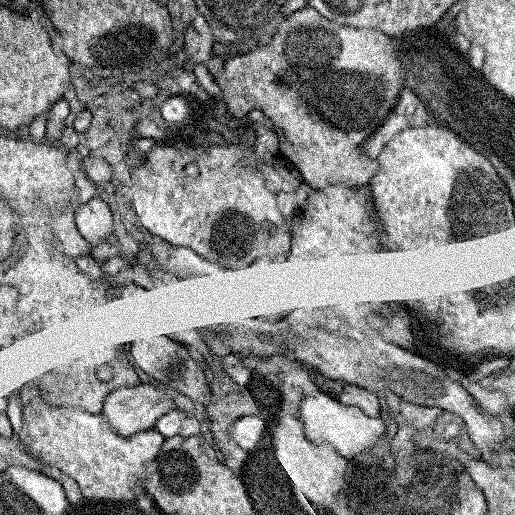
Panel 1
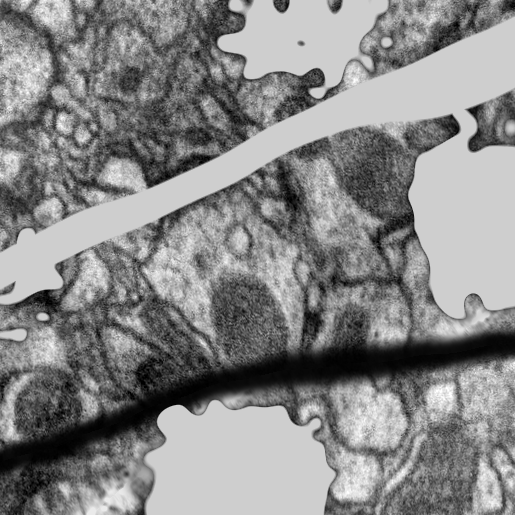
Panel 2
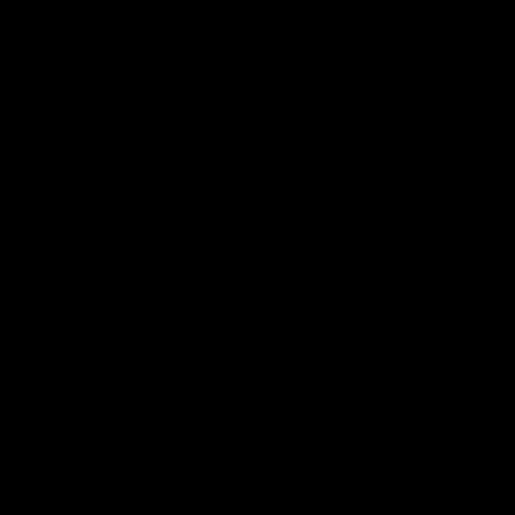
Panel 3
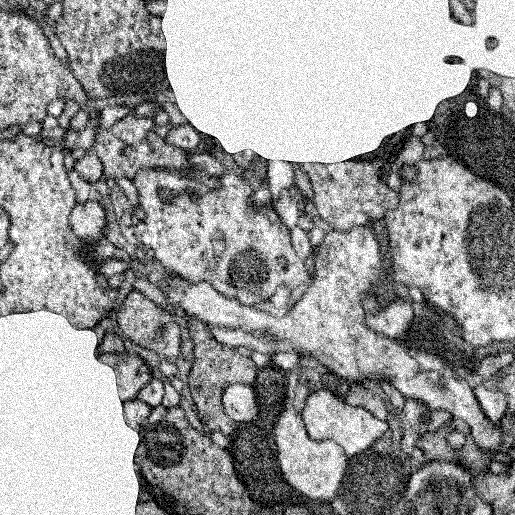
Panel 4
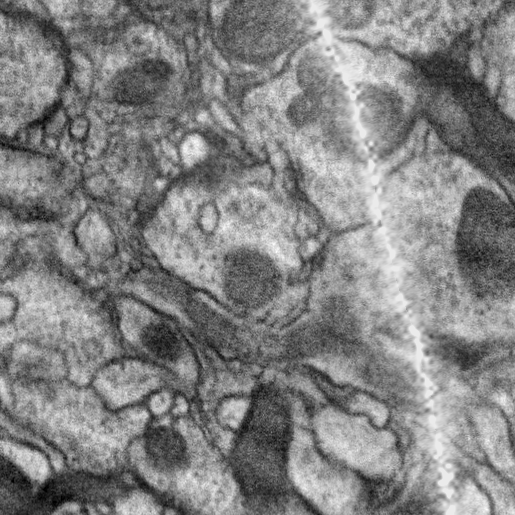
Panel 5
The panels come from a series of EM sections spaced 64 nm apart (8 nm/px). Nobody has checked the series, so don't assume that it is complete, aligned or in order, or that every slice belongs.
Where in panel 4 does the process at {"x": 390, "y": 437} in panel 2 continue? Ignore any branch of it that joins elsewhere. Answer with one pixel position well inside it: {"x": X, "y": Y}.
{"x": 354, "y": 430}

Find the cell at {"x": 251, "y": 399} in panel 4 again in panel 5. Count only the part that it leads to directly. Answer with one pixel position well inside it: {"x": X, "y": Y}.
{"x": 231, "y": 413}

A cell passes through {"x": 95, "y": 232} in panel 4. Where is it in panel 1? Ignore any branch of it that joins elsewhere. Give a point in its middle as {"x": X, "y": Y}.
{"x": 94, "y": 221}

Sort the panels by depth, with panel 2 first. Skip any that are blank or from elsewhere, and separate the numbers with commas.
2, 5, 1, 4

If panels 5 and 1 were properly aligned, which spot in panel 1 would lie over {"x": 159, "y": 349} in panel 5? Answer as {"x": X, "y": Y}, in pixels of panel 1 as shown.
{"x": 172, "y": 375}

